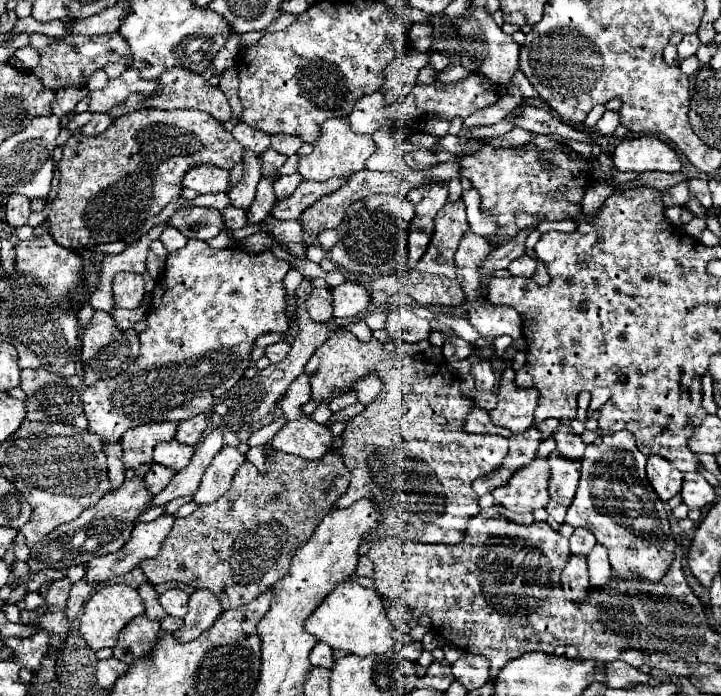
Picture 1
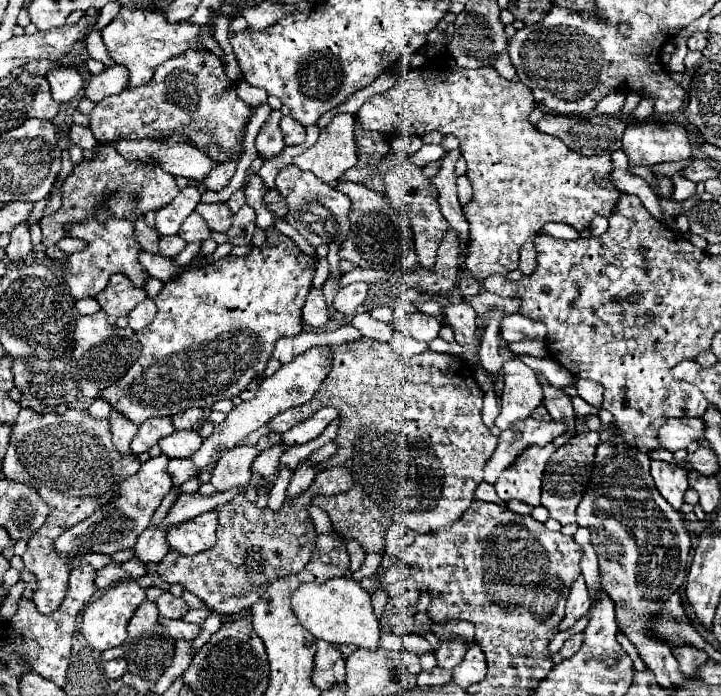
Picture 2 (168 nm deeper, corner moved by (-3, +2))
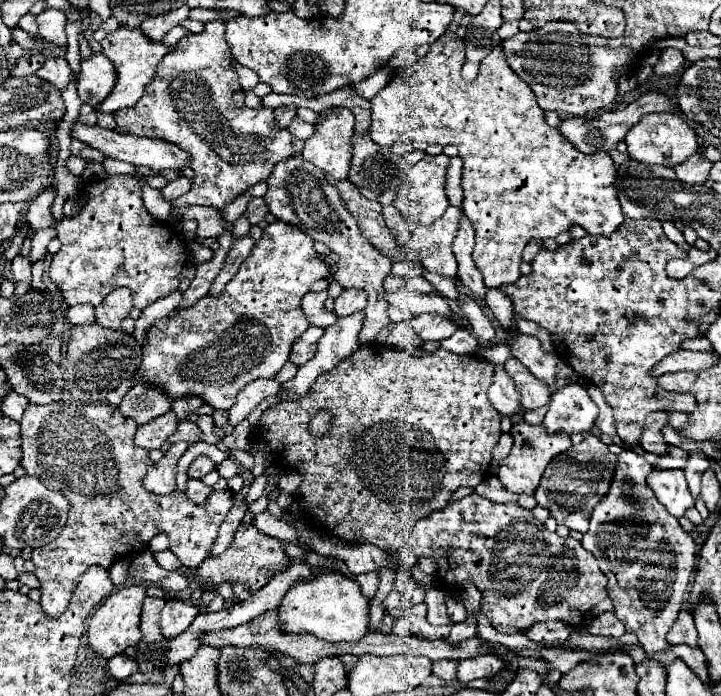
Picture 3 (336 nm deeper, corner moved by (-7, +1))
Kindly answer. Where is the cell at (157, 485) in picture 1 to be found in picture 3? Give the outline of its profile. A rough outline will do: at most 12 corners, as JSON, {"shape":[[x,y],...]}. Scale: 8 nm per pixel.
{"shape":[[197,457],[189,467],[189,477],[201,479],[215,469],[215,463]]}

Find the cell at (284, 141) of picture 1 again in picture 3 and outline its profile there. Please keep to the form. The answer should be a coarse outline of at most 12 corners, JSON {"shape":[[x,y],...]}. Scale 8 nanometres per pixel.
{"shape":[[295,117],[289,131],[299,139],[309,139],[315,125]]}

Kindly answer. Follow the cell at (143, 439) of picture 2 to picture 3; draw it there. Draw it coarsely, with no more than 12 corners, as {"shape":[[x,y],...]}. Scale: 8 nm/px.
{"shape":[[165,413],[135,433],[135,445],[161,449],[177,429],[177,415]]}

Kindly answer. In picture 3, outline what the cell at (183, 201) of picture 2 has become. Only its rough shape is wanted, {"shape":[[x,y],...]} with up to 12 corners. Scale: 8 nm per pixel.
{"shape":[[225,21],[157,65],[129,133],[189,153],[173,201],[223,209],[303,141],[251,109]]}

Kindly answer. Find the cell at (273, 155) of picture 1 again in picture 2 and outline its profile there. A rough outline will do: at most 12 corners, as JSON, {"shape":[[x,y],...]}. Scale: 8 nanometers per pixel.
{"shape":[[275,110],[257,134],[257,150],[263,160],[285,148],[279,128],[281,112]]}

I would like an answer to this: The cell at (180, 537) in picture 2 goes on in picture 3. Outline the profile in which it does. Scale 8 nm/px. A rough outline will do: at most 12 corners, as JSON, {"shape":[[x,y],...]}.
{"shape":[[111,405],[25,407],[29,475],[71,503],[33,549],[47,615],[91,565],[167,533],[199,567],[233,493],[143,487],[137,423]]}

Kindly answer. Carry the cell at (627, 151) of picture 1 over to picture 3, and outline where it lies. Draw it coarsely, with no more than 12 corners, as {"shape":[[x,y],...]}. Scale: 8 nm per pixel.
{"shape":[[647,113],[627,133],[629,157],[675,167],[697,133],[675,113]]}

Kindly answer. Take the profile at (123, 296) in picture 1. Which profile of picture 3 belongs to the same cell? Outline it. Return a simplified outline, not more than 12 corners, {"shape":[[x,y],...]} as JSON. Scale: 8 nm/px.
{"shape":[[115,289],[95,307],[95,323],[119,329],[129,317],[131,293]]}

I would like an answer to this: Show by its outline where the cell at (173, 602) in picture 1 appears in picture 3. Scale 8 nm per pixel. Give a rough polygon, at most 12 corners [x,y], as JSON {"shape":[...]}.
{"shape":[[167,601],[161,611],[161,633],[173,639],[183,633],[199,609]]}

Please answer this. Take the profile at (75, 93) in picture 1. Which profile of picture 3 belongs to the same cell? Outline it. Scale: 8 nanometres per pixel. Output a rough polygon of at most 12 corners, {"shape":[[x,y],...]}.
{"shape":[[51,57],[35,75],[63,89],[71,69],[63,57]]}

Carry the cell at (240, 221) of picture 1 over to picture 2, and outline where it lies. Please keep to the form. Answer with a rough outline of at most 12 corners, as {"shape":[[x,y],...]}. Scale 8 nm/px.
{"shape":[[225,202],[197,204],[195,210],[215,232],[231,228],[233,212]]}

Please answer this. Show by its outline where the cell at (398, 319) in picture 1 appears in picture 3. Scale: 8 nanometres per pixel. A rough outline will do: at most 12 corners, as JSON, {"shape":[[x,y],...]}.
{"shape":[[417,315],[411,325],[423,341],[443,341],[457,325],[443,315]]}

